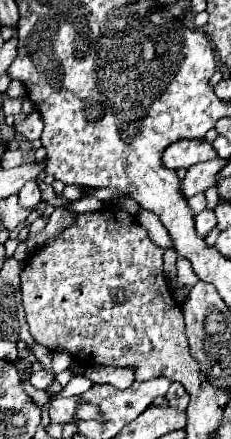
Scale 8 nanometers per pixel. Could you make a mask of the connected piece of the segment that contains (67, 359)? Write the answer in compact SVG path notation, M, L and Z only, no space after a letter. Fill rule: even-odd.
M67 351L53 353L53 369L55 369L55 373L65 371L65 369L71 365L71 361L73 361L73 357L71 357Z

